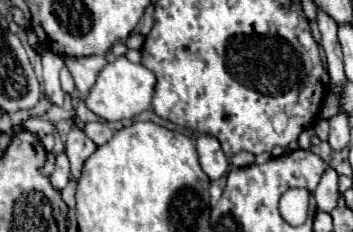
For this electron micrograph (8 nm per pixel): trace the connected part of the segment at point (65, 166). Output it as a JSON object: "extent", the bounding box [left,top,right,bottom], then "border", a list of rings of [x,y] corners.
{"extent":[51,153,69,191],"border":[[[65,153],[57,155],[57,163],[55,163],[55,171],[51,175],[51,185],[61,191],[65,185],[69,183],[69,159],[65,157]]]}

